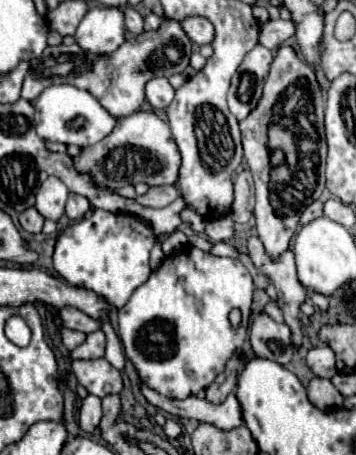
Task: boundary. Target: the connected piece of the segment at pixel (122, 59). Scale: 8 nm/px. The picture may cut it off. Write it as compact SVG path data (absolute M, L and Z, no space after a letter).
M164 18L158 30L142 32L140 36L126 40L112 56L92 56L82 52L76 44L48 46L42 56L30 60L30 70L22 84L22 98L32 102L44 88L52 84L64 84L64 70L72 70L66 76L68 84L88 90L110 116L130 116L132 112L140 110L140 104L144 102L144 84L152 76L182 74L188 66L190 54L192 42L182 30L182 24L172 18Z

